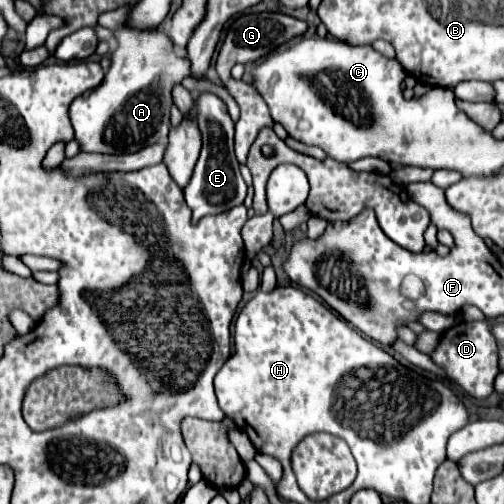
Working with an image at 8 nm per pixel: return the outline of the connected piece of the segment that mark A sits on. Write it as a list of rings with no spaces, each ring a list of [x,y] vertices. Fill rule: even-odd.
[[[123,29],[117,37],[117,49],[111,57],[111,67],[105,73],[105,79],[99,87],[89,93],[79,95],[69,107],[69,119],[75,131],[75,141],[79,143],[83,153],[105,153],[105,155],[121,155],[135,153],[141,147],[163,141],[169,131],[169,109],[173,105],[171,87],[181,83],[183,77],[189,77],[189,59],[179,57],[173,43],[165,33],[129,33]]]

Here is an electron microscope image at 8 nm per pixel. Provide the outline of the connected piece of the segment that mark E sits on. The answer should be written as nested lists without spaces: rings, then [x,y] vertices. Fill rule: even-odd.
[[[201,93],[201,105],[197,105],[197,111],[199,111],[199,129],[203,135],[203,149],[201,149],[201,157],[195,165],[195,171],[191,175],[191,181],[183,189],[185,201],[187,201],[189,209],[193,211],[193,219],[225,213],[225,211],[241,205],[247,195],[247,185],[241,177],[239,161],[237,161],[235,149],[233,149],[235,123],[227,113],[227,105],[213,93]]]

